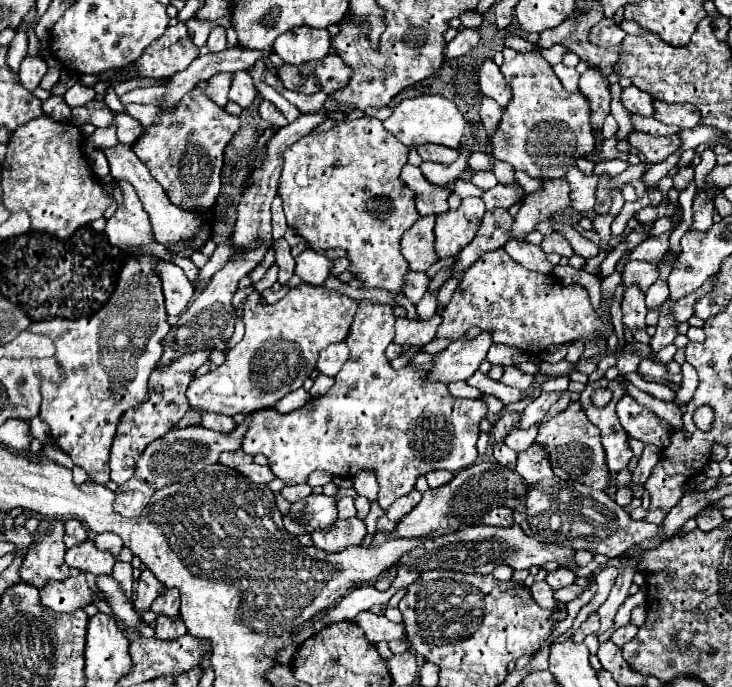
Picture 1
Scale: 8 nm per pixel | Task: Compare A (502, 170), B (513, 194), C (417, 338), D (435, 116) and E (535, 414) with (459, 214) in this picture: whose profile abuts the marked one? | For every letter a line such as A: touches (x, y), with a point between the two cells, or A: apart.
A: apart
B: touches (483, 202)
C: apart
D: apart
E: apart

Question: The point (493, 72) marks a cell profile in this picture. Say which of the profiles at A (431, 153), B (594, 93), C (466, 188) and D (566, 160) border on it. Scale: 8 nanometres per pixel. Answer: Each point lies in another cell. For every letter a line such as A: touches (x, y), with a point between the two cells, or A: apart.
A: apart
B: apart
C: apart
D: touches (507, 84)

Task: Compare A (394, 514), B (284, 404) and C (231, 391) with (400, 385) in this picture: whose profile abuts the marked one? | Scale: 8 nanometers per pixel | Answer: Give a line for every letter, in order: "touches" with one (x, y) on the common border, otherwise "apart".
A: touches (397, 498)
B: touches (292, 410)
C: touches (352, 321)

